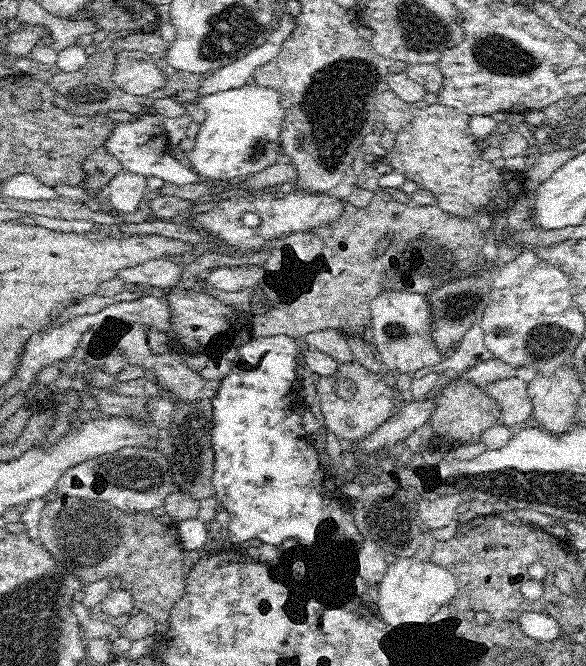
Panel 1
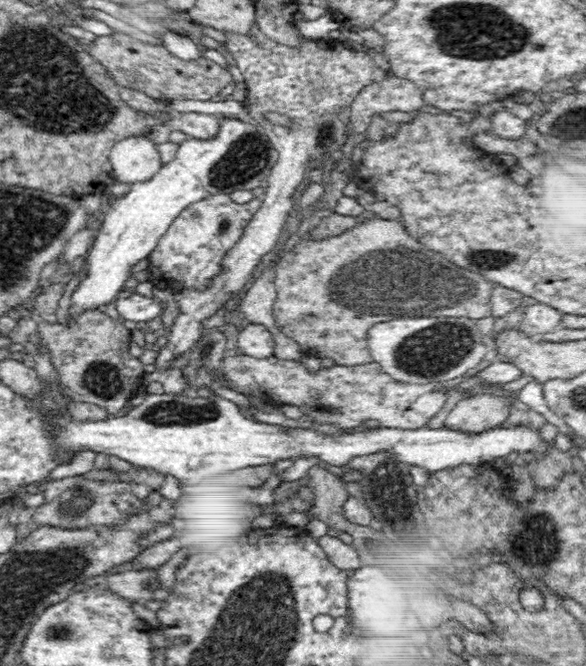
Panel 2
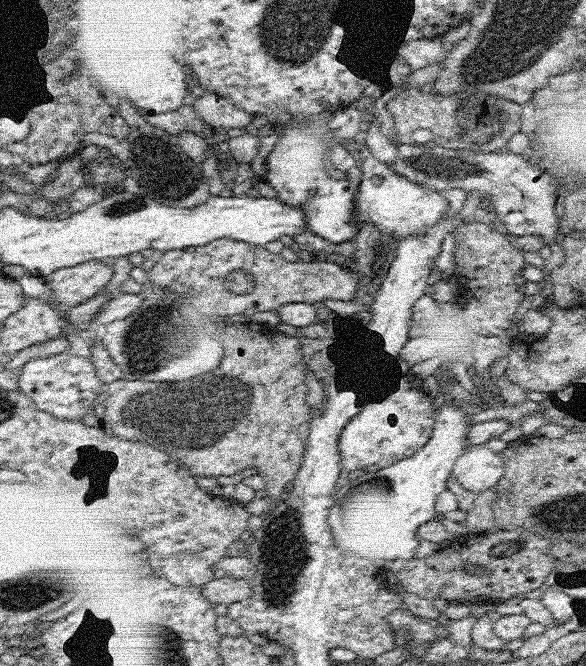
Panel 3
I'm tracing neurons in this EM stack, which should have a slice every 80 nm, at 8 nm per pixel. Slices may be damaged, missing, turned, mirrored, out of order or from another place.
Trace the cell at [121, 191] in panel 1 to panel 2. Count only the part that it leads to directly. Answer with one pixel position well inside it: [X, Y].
[138, 159]

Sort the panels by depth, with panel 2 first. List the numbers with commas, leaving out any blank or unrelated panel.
2, 3, 1

